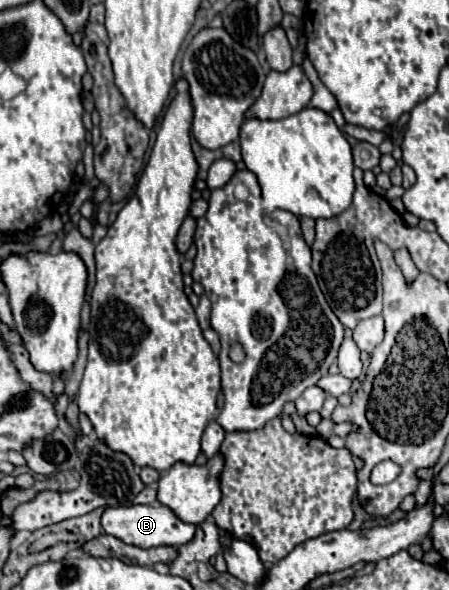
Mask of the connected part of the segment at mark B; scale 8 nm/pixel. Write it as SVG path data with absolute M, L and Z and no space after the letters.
M127 505L127 507L107 507L101 515L101 527L107 535L117 537L119 541L135 547L159 547L159 545L169 545L169 547L179 547L189 543L195 535L195 525L183 523L169 511L165 505Z

